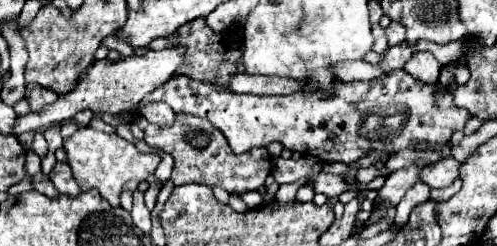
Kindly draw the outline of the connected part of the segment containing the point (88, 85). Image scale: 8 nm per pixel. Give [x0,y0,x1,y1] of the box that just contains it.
[19,47,187,131]

